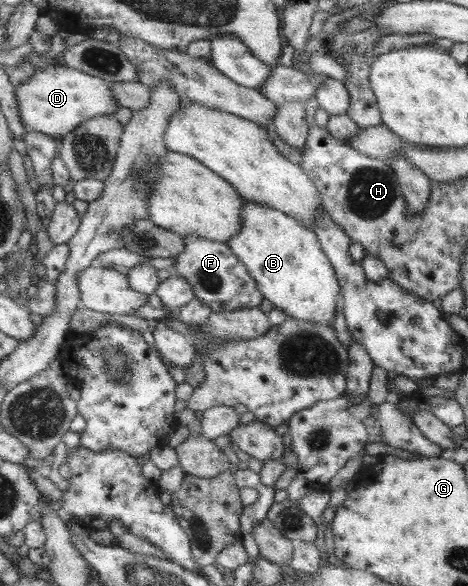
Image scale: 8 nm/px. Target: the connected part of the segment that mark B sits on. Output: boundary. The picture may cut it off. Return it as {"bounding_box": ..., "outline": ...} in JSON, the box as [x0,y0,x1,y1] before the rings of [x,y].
{"bounding_box":[229,199,343,325],"outline":[[[244,199],[244,225],[240,233],[232,237],[229,245],[239,255],[240,259],[248,265],[252,275],[259,282],[260,290],[266,299],[275,307],[290,313],[292,317],[300,320],[316,321],[334,325],[338,307],[342,303],[343,286],[340,284],[334,264],[323,249],[319,234],[296,217],[260,203]]]}

